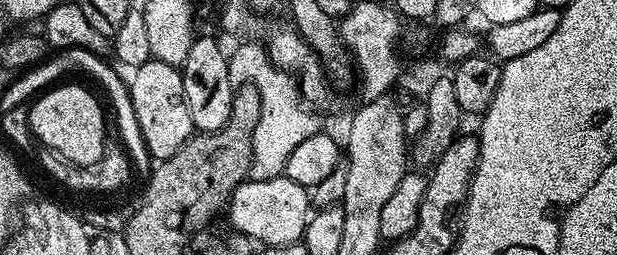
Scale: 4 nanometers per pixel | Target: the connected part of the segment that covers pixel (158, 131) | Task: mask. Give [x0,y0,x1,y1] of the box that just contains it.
[129,59,196,161]

